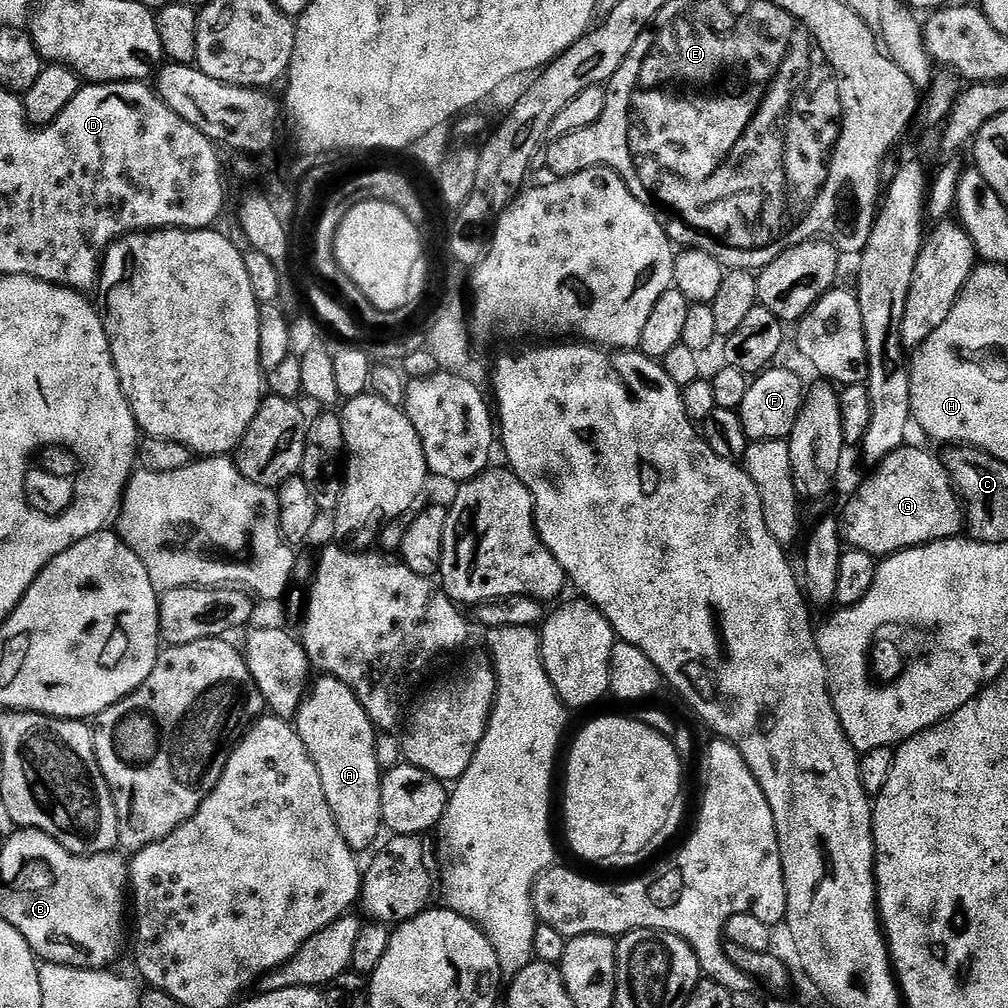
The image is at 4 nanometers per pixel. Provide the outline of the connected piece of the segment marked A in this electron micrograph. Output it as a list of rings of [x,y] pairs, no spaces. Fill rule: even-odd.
[[[321,675],[320,681],[311,685],[305,695],[300,709],[296,712],[294,727],[302,738],[314,766],[318,766],[318,778],[322,778],[322,791],[326,793],[326,802],[330,806],[330,814],[334,814],[334,822],[346,838],[346,842],[357,854],[363,854],[382,833],[382,790],[380,781],[382,769],[376,757],[376,738],[378,729],[372,719],[362,710],[362,702],[354,698],[348,686],[338,678]]]

